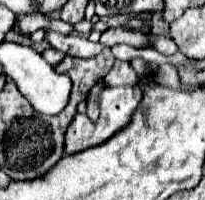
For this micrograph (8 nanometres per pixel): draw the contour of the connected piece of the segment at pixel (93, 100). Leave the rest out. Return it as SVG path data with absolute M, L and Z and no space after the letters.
M95 84L87 96L87 116L91 118L91 122L95 122L99 118L99 94L101 94L103 86Z

